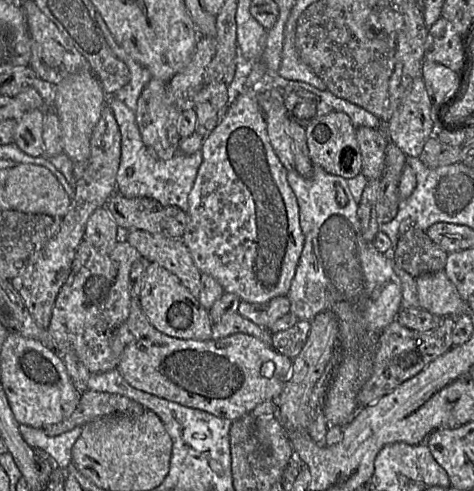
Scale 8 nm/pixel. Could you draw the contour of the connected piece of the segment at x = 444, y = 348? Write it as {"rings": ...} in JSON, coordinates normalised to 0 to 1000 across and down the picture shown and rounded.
{"rings":[[[935,646],[926,666],[888,678],[852,666],[835,650],[829,652],[800,686],[783,766],[755,802],[755,833],[783,825],[825,800],[844,782],[888,758],[914,733],[954,711],[958,660],[954,646]]]}

